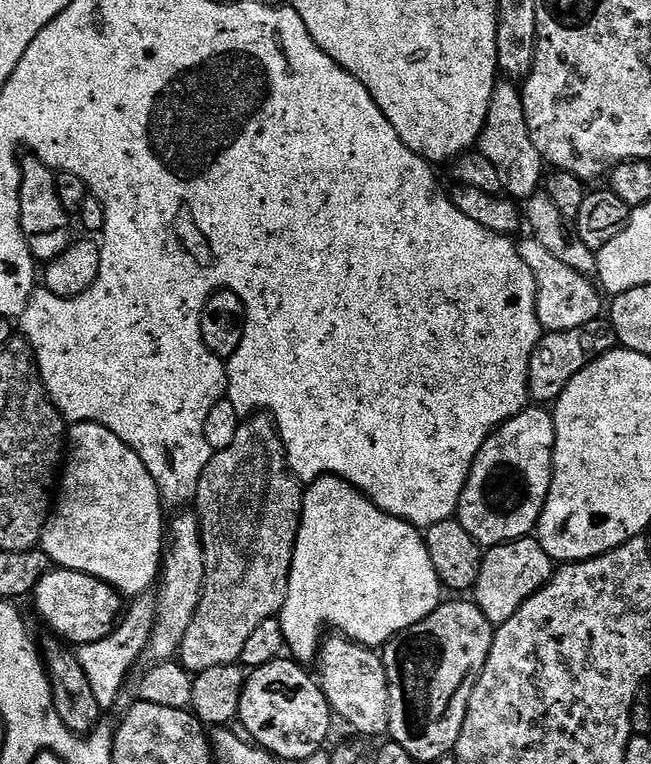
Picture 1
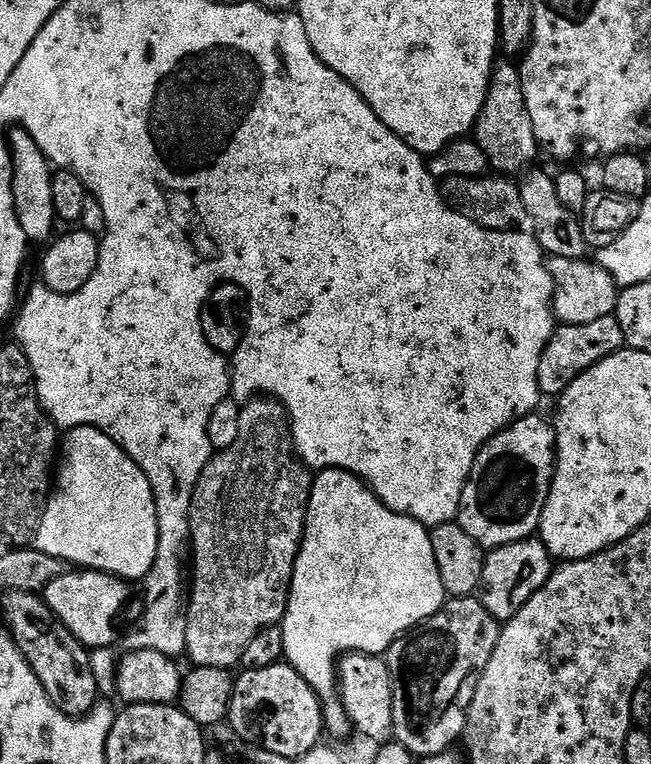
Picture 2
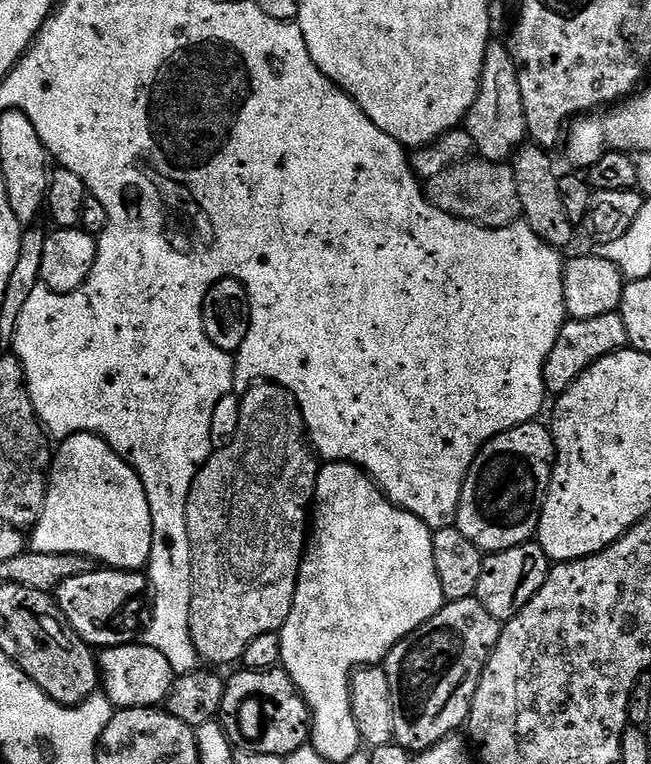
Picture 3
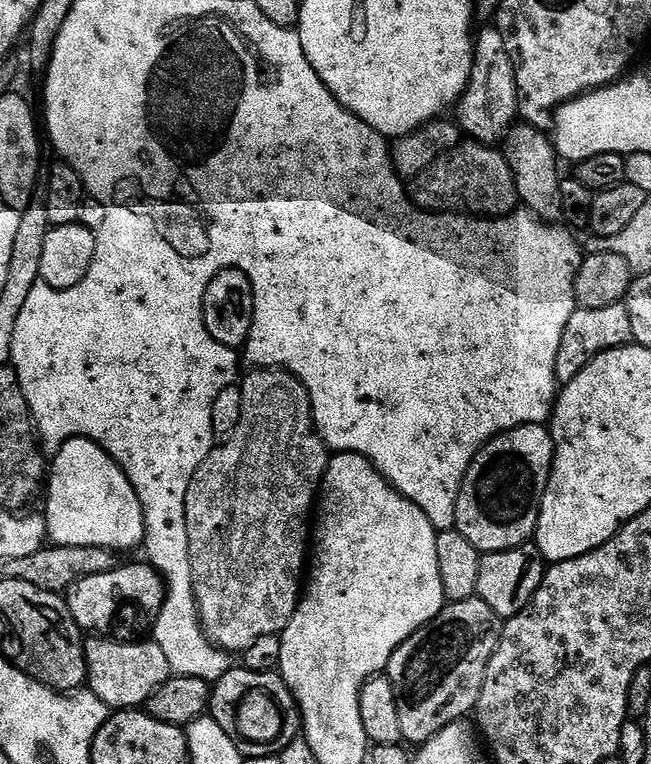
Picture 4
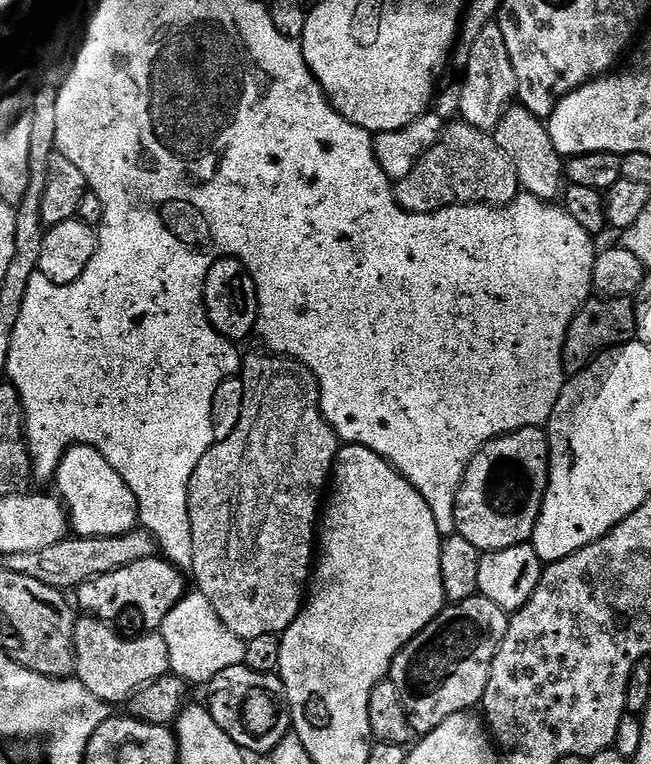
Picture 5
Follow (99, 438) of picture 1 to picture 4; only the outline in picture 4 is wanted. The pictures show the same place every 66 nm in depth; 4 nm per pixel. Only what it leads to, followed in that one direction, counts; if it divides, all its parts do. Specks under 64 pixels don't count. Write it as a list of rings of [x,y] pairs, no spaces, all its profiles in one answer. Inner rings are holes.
[[[79,436],[55,449],[46,476],[47,539],[55,546],[98,546],[117,554],[144,543],[142,502],[122,466],[100,444]]]

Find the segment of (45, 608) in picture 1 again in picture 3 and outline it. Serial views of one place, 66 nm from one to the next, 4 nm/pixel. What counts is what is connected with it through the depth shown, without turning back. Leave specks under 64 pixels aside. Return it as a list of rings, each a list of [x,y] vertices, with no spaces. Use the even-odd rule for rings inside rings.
[[[97,567],[86,574],[78,574],[78,578],[66,578],[62,586],[55,590],[56,605],[66,614],[66,622],[74,626],[78,638],[82,638],[93,649],[103,650],[117,643],[116,619],[120,611],[131,600],[149,591],[148,578],[143,571],[123,572],[120,568]]]

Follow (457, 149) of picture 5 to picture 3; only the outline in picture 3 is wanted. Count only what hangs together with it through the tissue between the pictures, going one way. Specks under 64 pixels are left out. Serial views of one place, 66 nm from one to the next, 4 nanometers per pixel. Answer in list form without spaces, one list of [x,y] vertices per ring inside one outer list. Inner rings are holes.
[[[469,158],[459,164],[451,165],[436,177],[426,180],[428,201],[438,210],[456,216],[460,220],[471,220],[479,228],[508,228],[517,223],[522,216],[522,198],[518,198],[518,182],[511,163],[483,158]]]

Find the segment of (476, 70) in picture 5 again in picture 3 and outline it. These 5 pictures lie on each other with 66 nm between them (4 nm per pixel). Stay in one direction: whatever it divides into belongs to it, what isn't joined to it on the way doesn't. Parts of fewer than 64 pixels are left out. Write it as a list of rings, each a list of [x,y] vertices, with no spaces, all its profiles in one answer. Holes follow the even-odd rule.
[[[489,43],[486,62],[482,66],[482,78],[478,86],[478,98],[470,106],[466,129],[473,138],[475,151],[485,160],[508,162],[529,139],[526,122],[526,106],[522,106],[522,86],[518,86],[518,68],[507,43]]]

